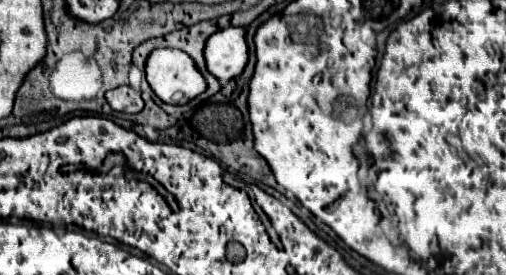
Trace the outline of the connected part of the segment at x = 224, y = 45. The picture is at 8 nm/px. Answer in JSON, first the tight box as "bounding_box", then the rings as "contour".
{"bounding_box":[206,27,248,83],"contour":[[[226,27],[206,41],[206,65],[220,83],[238,77],[248,63],[246,31],[242,27]]]}

